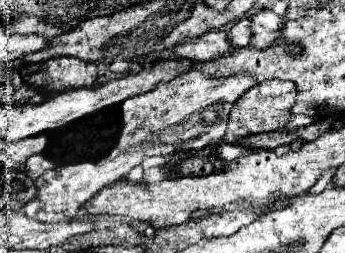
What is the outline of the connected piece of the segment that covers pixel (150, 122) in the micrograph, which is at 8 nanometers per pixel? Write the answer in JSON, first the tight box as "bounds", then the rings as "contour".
{"bounds":[26,70,254,222],"contour":[[[190,70],[174,82],[156,86],[152,92],[122,102],[122,134],[104,158],[98,162],[78,162],[42,172],[36,184],[36,198],[26,204],[26,216],[40,222],[68,222],[104,186],[122,180],[146,156],[166,156],[174,152],[194,152],[216,146],[226,134],[232,102],[236,102],[254,82],[246,74],[234,78],[206,78],[198,70]]]}

